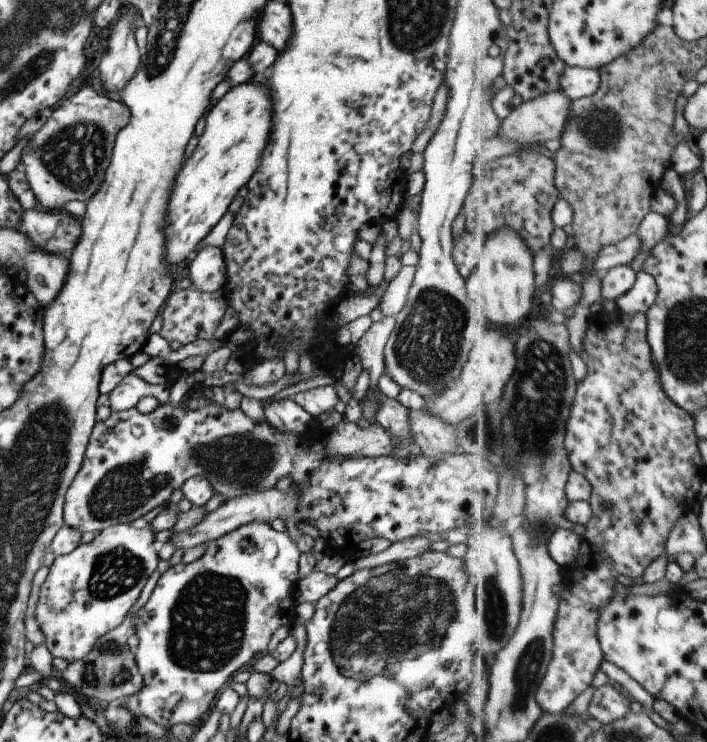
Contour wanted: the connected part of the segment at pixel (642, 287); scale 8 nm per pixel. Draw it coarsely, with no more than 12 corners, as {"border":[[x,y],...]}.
{"border":[[642,270],[638,284],[618,301],[630,314],[648,313],[657,303],[656,277]]}

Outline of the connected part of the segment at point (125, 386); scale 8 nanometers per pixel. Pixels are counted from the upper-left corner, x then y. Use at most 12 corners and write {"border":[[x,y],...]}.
{"border":[[128,373],[109,394],[111,412],[134,408],[154,396],[170,400],[167,385],[152,386]]}

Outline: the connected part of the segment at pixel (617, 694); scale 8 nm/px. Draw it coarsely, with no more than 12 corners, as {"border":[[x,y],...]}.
{"border":[[615,682],[595,691],[589,712],[602,725],[632,713],[632,698]]}

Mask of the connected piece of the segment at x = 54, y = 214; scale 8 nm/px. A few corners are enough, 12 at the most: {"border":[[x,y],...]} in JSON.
{"border":[[27,209],[17,230],[36,248],[68,254],[82,224],[65,210]]}

